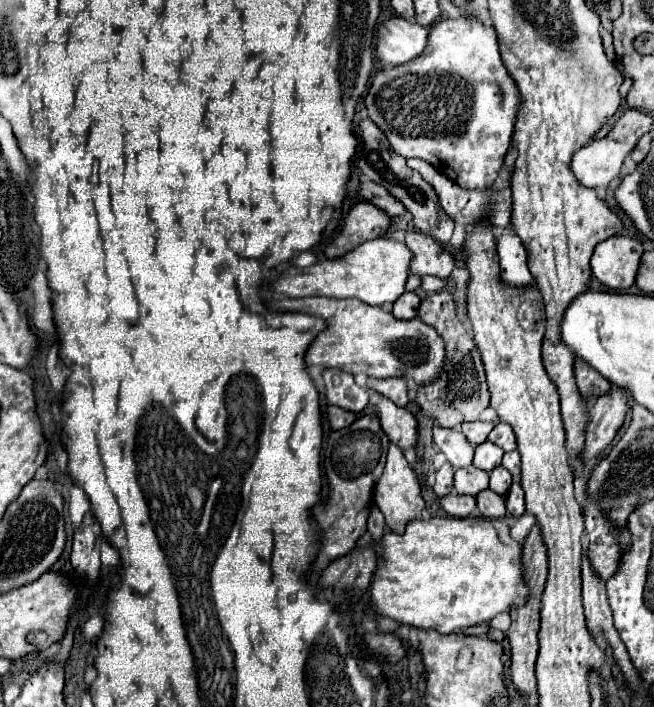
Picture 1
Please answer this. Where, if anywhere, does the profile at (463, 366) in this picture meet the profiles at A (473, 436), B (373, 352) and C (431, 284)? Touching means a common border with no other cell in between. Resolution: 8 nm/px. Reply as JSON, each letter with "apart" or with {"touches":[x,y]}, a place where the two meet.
{"A":{"touches":[468,421]},"B":{"touches":[445,349]},"C":{"touches":[437,291]}}

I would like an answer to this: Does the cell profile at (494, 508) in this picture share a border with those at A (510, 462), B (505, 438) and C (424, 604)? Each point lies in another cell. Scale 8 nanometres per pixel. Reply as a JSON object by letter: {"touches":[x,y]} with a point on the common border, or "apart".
{"A":"apart","B":"apart","C":{"touches":[492,518]}}

